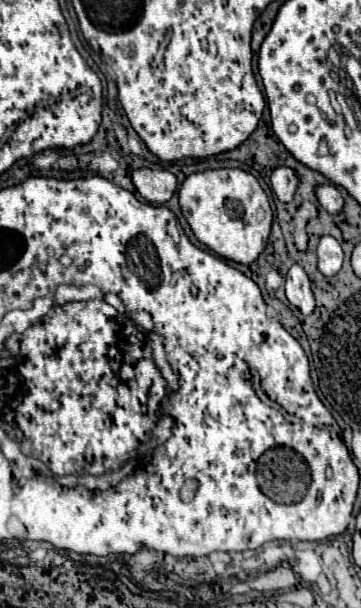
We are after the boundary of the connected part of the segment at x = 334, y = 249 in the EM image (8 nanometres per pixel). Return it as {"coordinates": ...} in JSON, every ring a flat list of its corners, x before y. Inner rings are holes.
{"coordinates":[[330,235,323,236,319,240,317,256,319,256,319,270,325,276,335,276,342,267,344,252,339,242]]}

